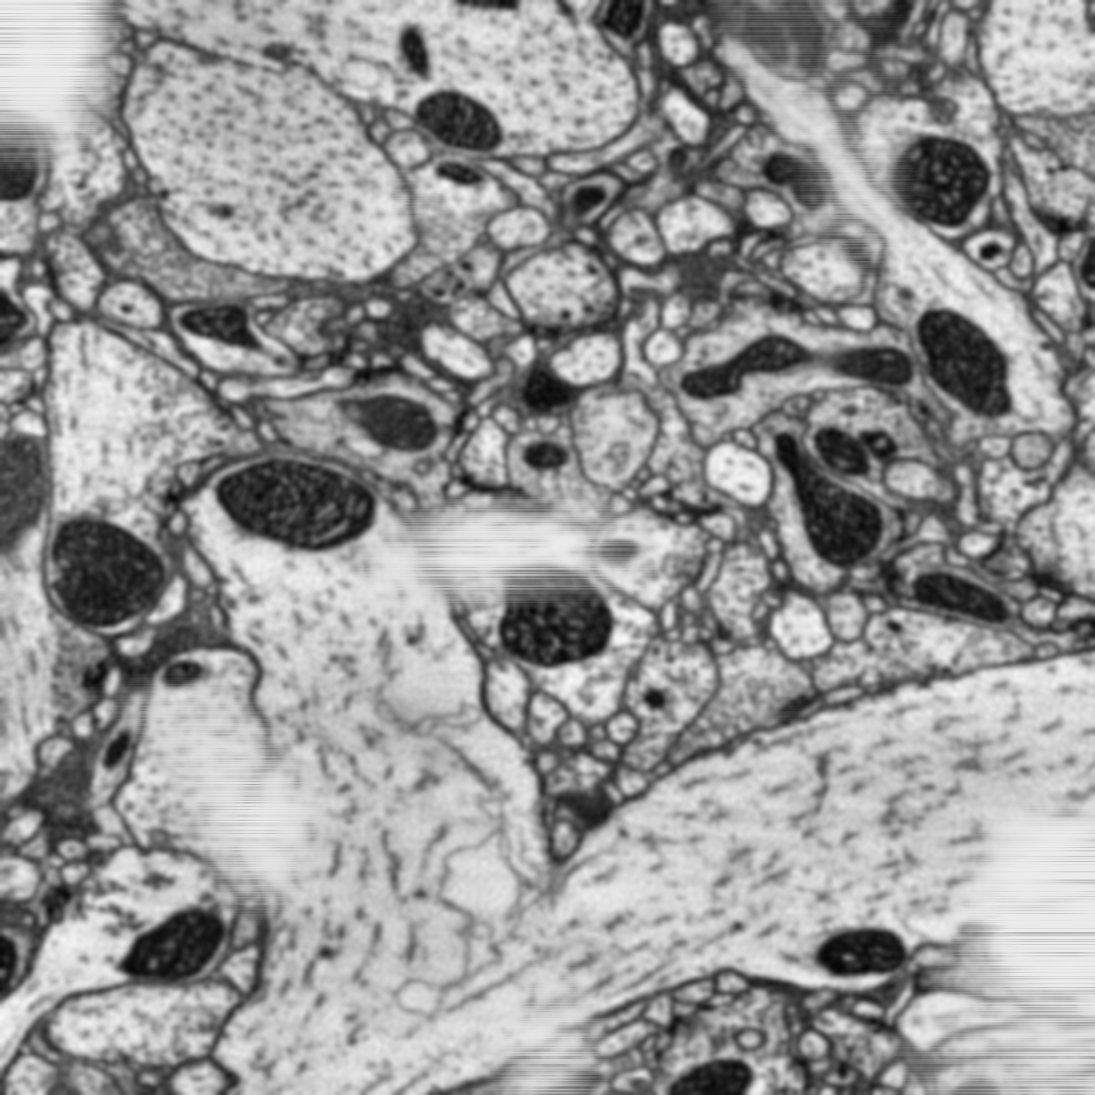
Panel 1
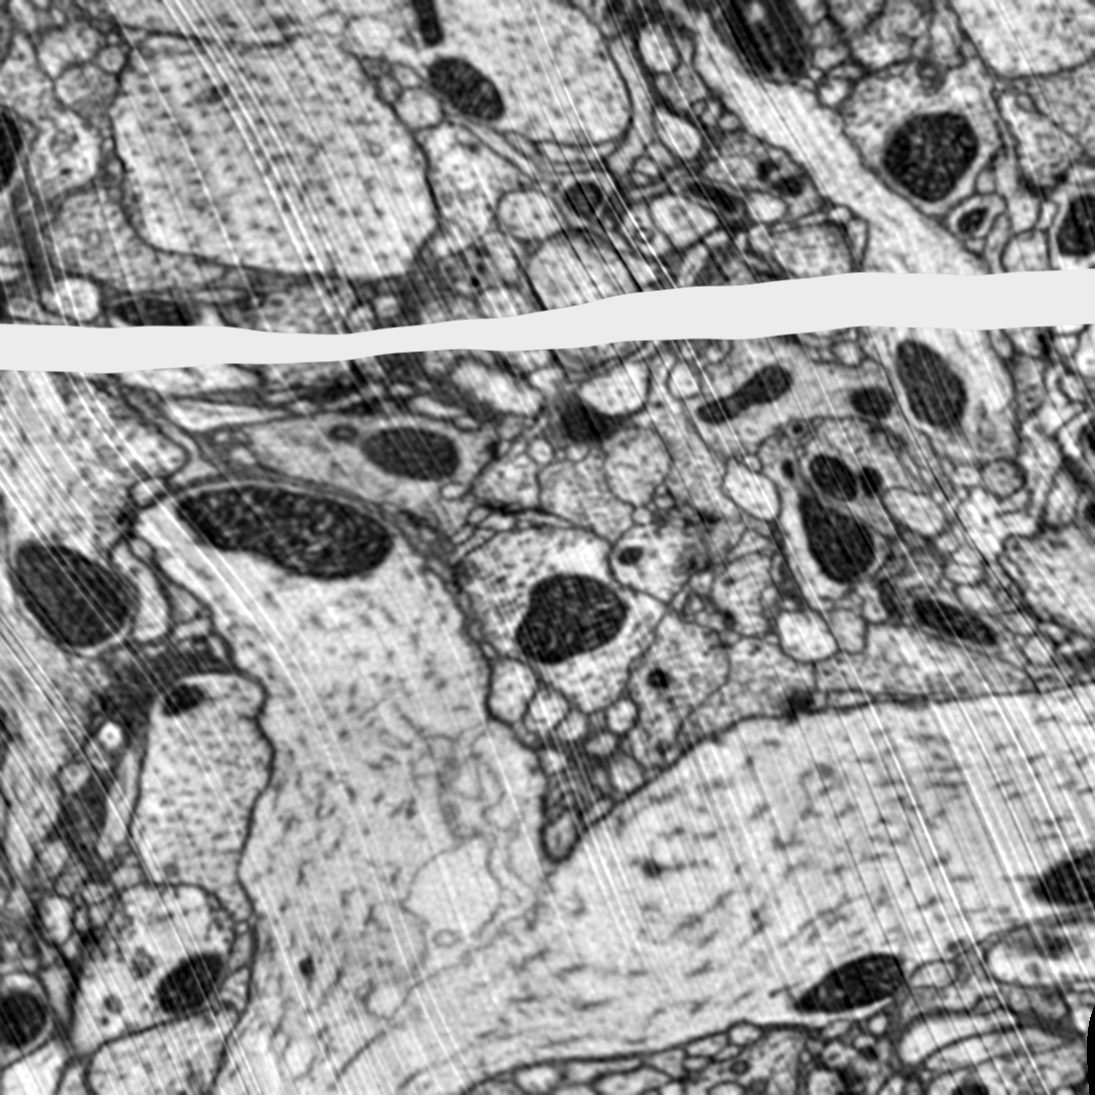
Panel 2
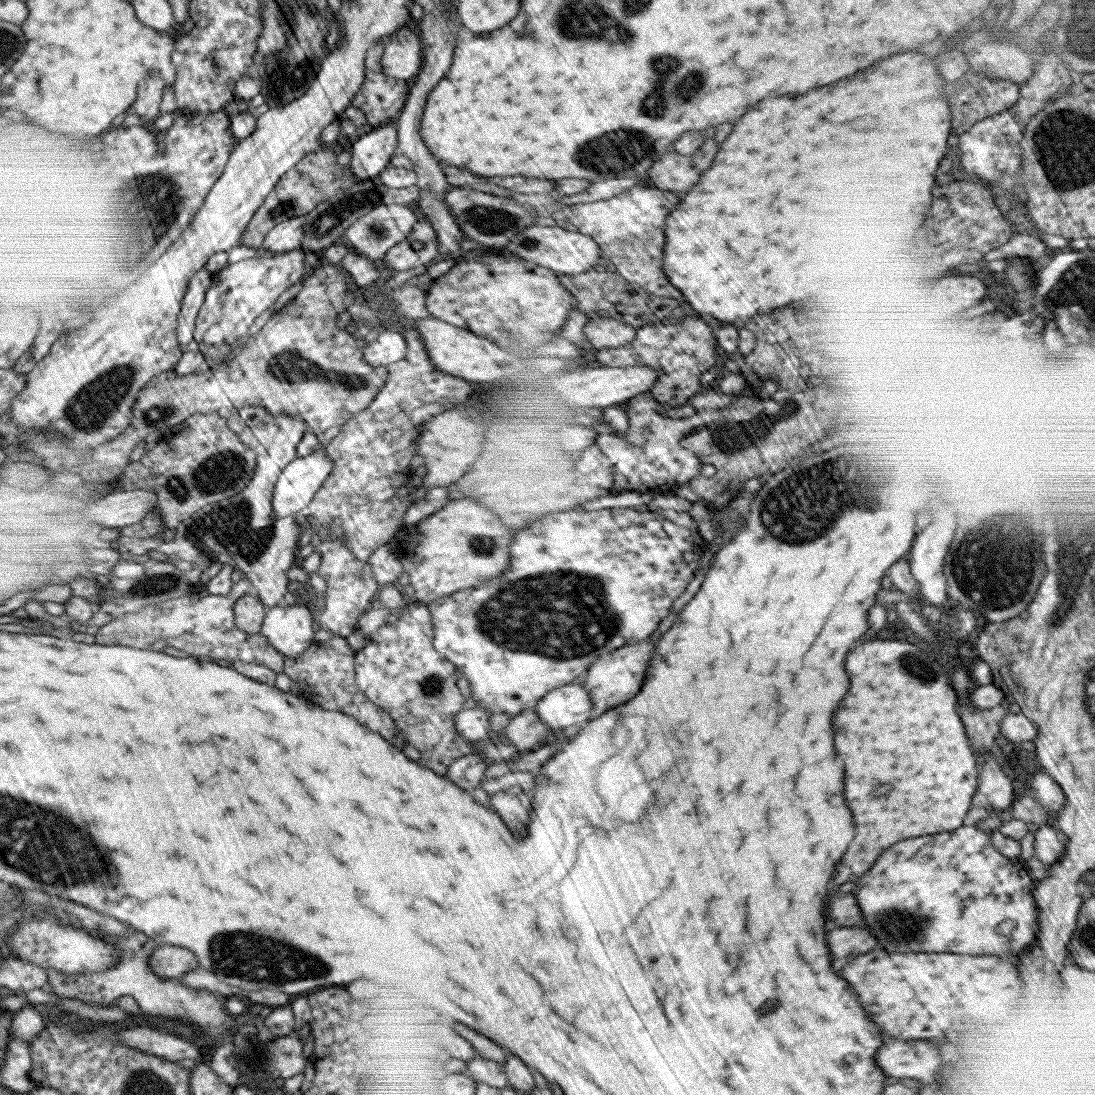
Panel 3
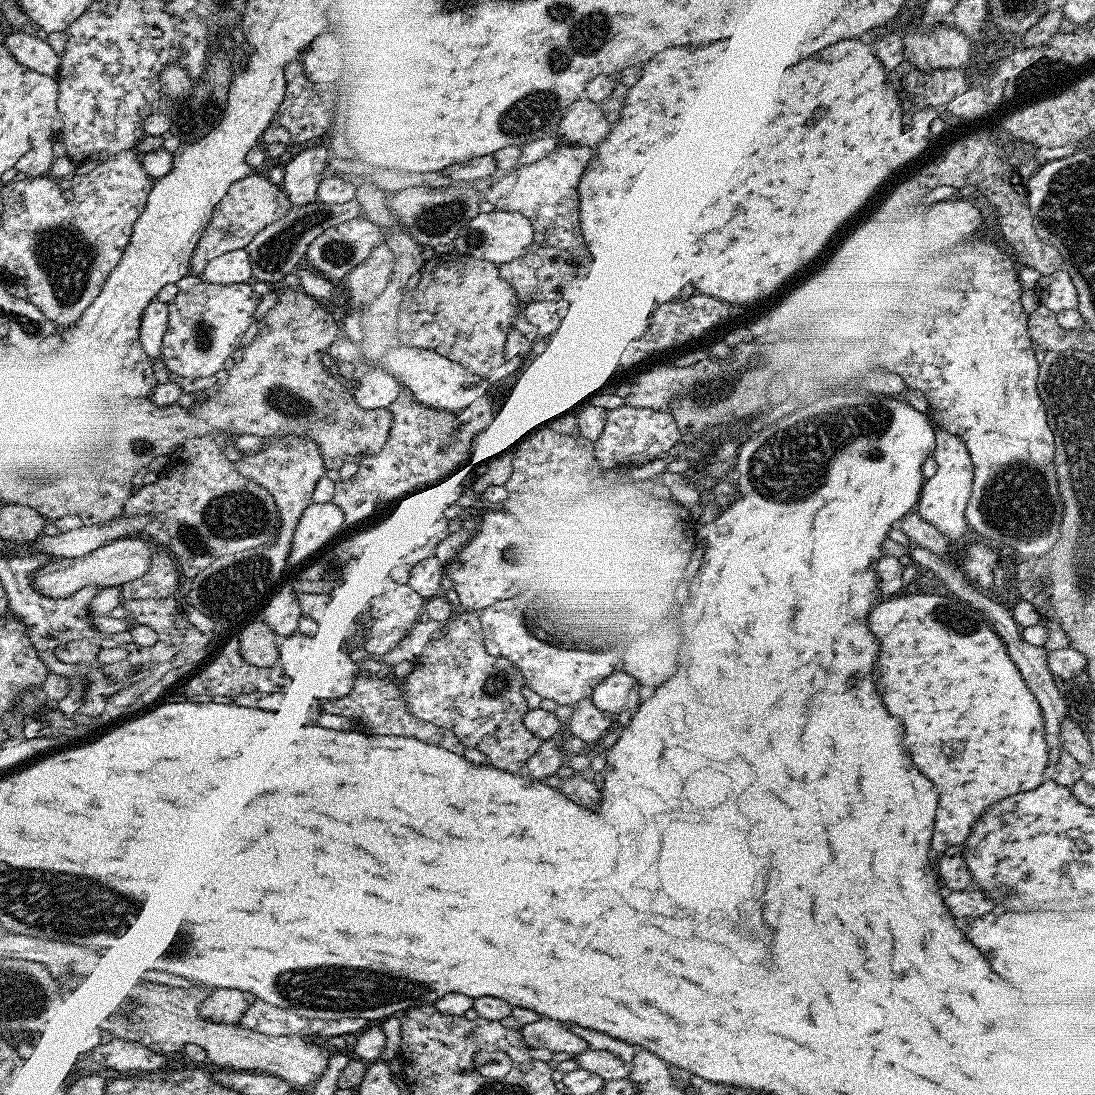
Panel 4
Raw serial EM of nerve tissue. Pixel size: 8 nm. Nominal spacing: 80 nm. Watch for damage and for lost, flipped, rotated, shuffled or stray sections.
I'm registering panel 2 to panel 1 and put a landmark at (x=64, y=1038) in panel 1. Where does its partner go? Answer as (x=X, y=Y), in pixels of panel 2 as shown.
(x=96, y=1088)

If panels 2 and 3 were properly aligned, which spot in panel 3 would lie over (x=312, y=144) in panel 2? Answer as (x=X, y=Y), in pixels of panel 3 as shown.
(x=776, y=194)

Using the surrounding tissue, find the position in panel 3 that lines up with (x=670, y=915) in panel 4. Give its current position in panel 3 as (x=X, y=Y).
(x=563, y=935)

